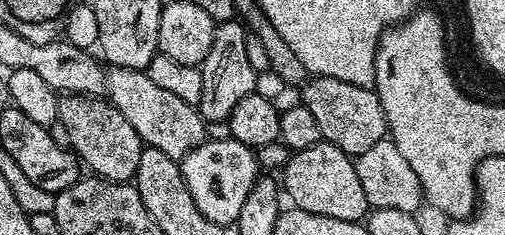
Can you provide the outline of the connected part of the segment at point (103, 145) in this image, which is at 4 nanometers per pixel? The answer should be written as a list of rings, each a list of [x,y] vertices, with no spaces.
[[[66,94],[58,101],[56,113],[58,126],[68,133],[67,145],[93,175],[111,182],[132,182],[138,172],[138,156],[142,156],[145,145],[134,132],[131,124],[126,124],[126,116],[114,108],[107,97],[91,94]]]

